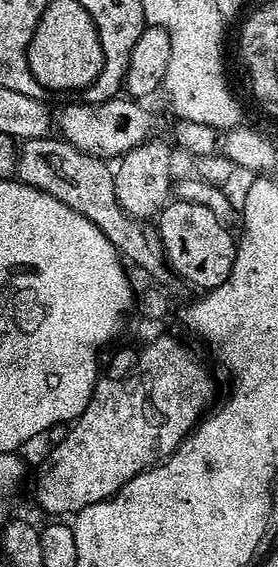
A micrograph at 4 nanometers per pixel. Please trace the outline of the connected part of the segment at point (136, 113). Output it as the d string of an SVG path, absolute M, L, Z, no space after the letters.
M131 97L106 99L104 103L76 101L57 111L57 131L77 149L104 161L115 161L152 138L155 119L143 106Z

